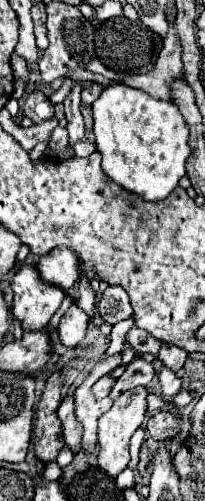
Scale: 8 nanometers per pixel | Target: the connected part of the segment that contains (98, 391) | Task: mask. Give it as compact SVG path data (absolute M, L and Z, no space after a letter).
M106 374L106 376L102 376L102 378L94 384L92 394L94 394L96 398L106 398L106 396L110 394L110 390L112 390L114 384L116 384L116 378L112 378L110 374Z

